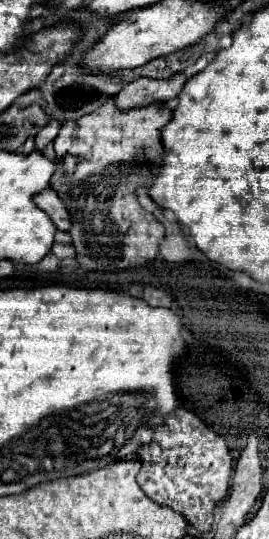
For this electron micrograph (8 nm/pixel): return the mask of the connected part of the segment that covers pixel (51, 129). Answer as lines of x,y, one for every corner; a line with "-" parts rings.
51,120
47,126
43,126
43,128
39,130
37,138
35,138
35,148
37,148
37,150
43,150
51,140
55,140
59,128
61,128
61,122
59,122
59,120

